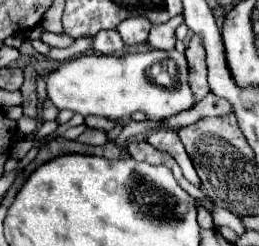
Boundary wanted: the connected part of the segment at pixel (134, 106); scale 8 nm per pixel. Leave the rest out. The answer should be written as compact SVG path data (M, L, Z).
M176 49L126 55L80 55L62 61L52 73L44 75L44 81L48 99L58 109L70 109L82 117L102 115L116 121L134 111L144 111L148 119L160 121L194 105L188 89L188 65Z

